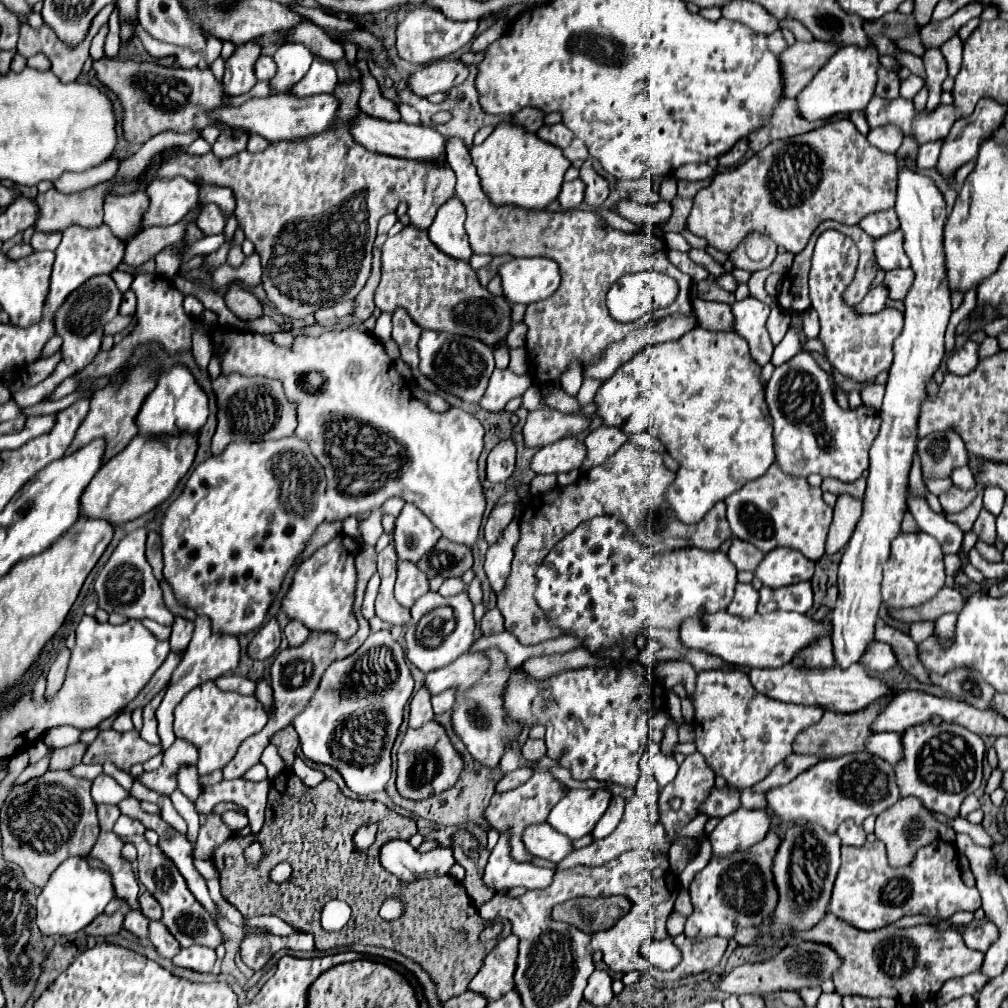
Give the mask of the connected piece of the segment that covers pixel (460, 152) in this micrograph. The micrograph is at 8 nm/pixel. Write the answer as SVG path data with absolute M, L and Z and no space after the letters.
M460 138L446 140L446 158L456 174L456 196L466 206L466 232L476 254L544 256L560 266L560 288L548 300L530 304L522 320L528 326L526 350L538 386L558 382L572 362L588 368L610 344L636 328L634 324L620 324L608 314L606 292L624 274L642 270L662 272L662 262L668 262L662 238L614 230L588 210L524 212L520 208L492 208L484 192L480 192L480 178Z

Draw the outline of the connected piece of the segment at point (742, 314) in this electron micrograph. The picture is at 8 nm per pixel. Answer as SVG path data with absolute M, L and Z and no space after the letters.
M752 296L732 304L734 332L748 342L750 356L758 366L766 366L774 350L770 336L766 332L768 314L770 314L770 306L762 304L760 300L754 300Z

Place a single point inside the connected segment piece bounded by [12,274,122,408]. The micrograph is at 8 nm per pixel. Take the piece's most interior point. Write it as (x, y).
(81, 318)

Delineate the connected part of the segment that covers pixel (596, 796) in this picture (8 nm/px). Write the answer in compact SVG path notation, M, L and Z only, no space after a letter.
M568 790L550 810L546 822L570 840L582 838L590 834L594 824L602 818L610 804L610 796L612 794L606 790Z

